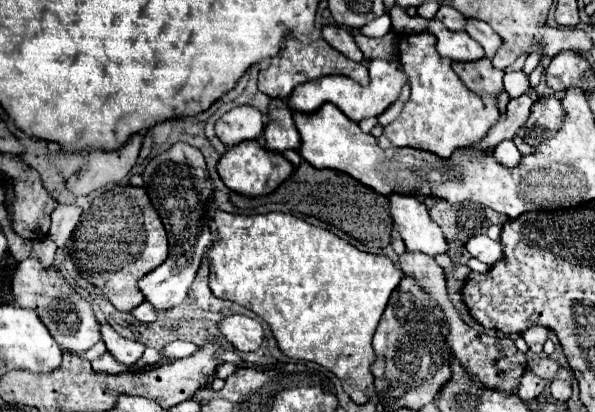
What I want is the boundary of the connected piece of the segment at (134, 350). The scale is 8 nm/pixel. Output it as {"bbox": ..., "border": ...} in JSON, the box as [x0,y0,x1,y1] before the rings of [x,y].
{"bbox":[100,320,144,366],"border":[[[104,320],[100,322],[100,334],[102,334],[102,340],[108,348],[108,352],[114,356],[116,362],[124,364],[124,366],[134,366],[142,354],[144,354],[144,344],[140,342],[134,342],[134,340],[126,340],[122,336],[118,336],[110,324],[106,324]]]}

